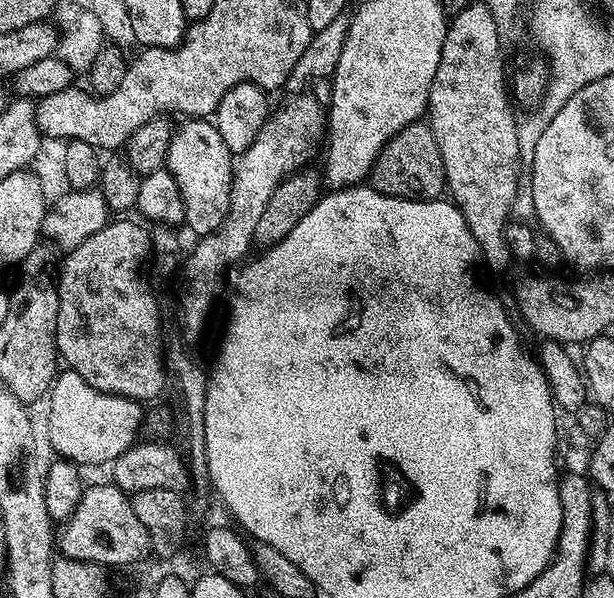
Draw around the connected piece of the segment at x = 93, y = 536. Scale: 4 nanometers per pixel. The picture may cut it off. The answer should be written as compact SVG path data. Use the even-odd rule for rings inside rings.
M115 484L107 485L89 485L83 491L76 511L59 527L58 550L63 557L99 563L104 568L132 566L144 557L149 557L152 549L150 532L146 532L142 520L138 520L131 497Z

